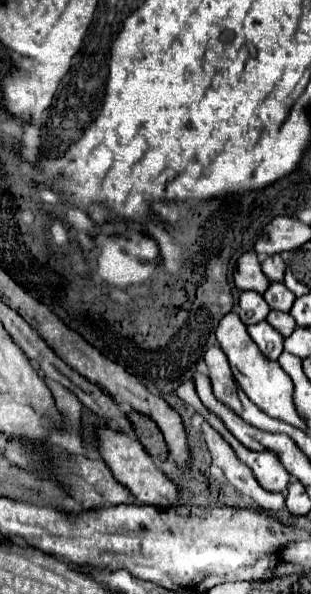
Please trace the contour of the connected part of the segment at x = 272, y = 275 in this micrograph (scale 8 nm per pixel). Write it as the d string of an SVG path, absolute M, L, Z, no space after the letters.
M271 255L267 257L263 263L263 273L267 275L269 281L283 281L283 275L285 275L285 263L281 259L281 255Z

